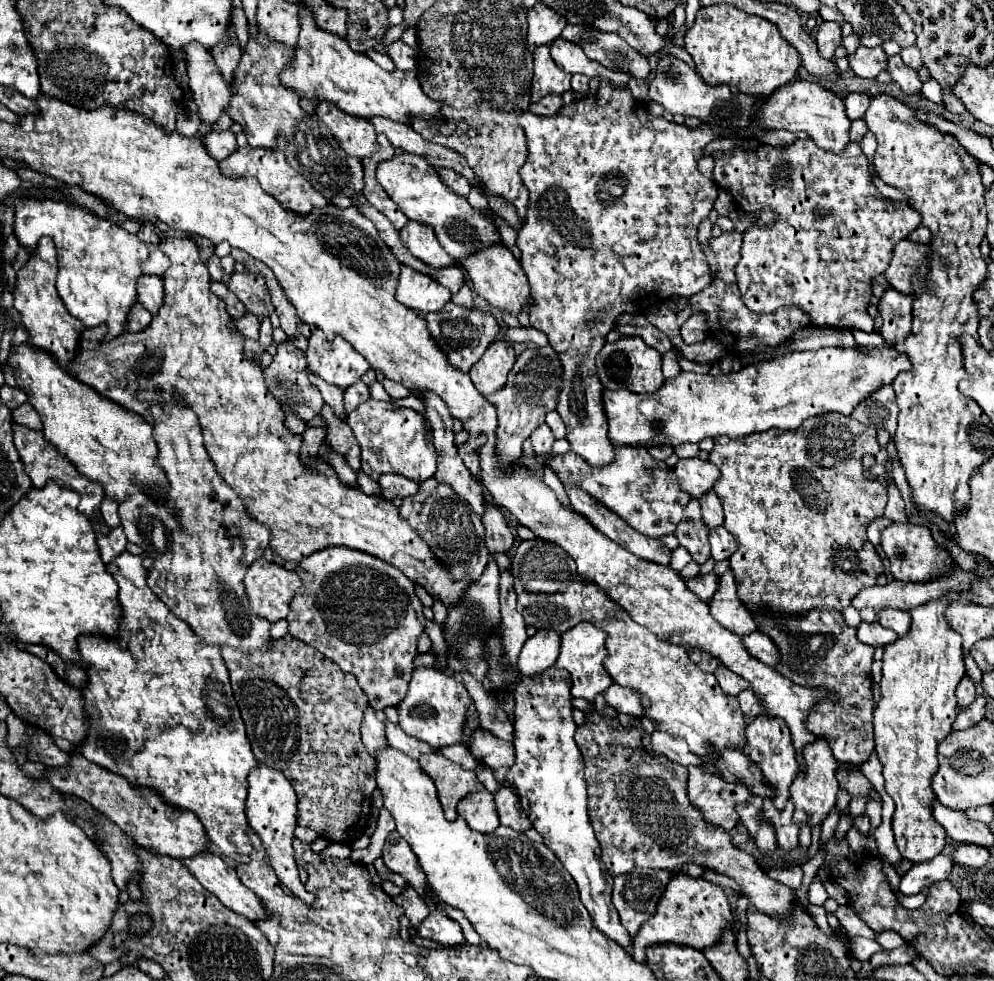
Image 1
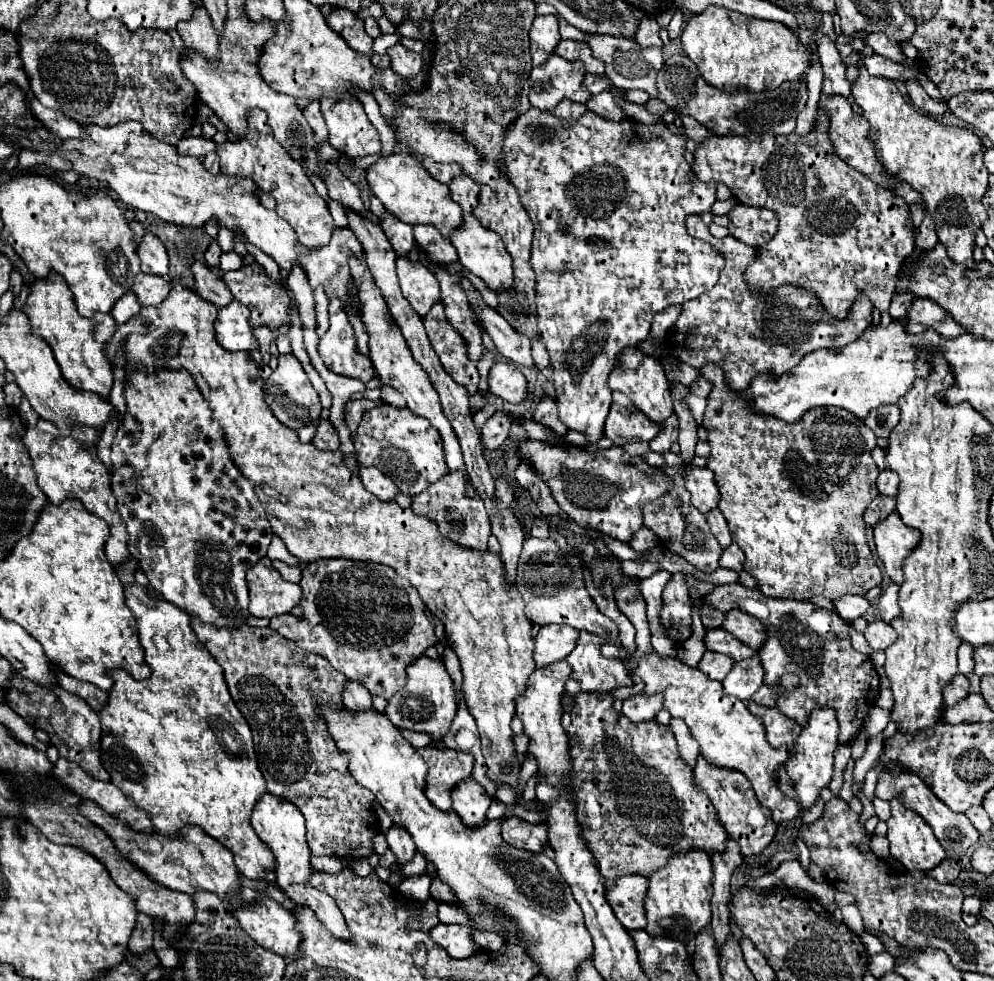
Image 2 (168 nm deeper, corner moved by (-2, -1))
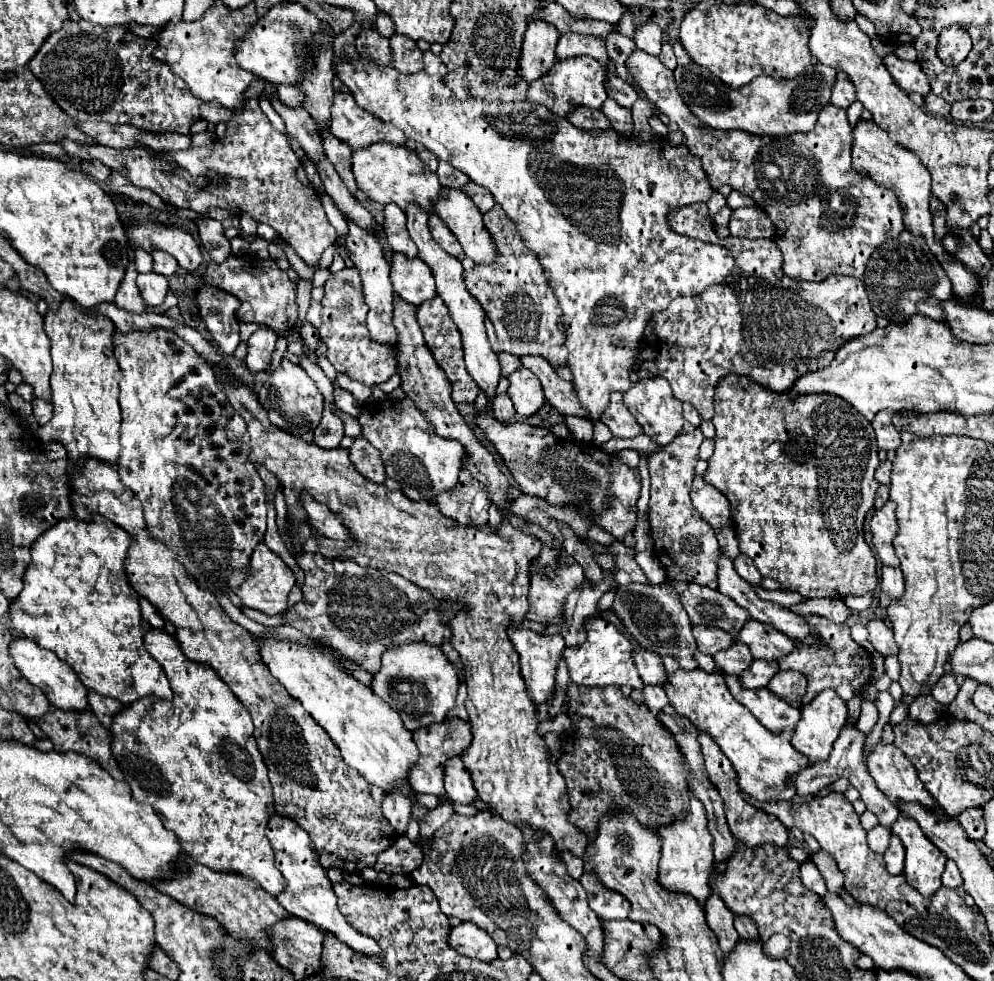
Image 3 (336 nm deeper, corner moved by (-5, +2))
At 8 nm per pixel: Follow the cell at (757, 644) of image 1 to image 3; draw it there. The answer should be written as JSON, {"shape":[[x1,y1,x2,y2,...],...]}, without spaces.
{"shape":[[695,626,693,634,697,640,697,648,703,654,711,654,711,656,723,648,729,648,735,642,733,636,729,636,727,632,719,632,715,628,705,628,705,626]]}

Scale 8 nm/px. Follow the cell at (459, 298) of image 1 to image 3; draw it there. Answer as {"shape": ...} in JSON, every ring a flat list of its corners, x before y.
{"shape":[[501,352,498,354,498,359,501,367,501,375,503,376,507,377,515,370,522,367,519,362,519,357,513,354]]}

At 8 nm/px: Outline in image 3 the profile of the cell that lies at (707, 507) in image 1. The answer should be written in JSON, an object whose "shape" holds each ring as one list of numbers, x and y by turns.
{"shape":[[723,524,723,528,717,532,717,540,719,540,721,552,725,552,727,558,733,560,739,554,739,546,737,546,735,532,733,532,733,526,731,524]]}

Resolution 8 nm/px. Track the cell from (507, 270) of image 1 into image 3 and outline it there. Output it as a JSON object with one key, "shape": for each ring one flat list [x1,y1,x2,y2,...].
{"shape":[[457,188,443,192,433,212,449,226,461,242,463,252,475,264,493,264,497,260,497,246,483,224,483,214,465,192]]}

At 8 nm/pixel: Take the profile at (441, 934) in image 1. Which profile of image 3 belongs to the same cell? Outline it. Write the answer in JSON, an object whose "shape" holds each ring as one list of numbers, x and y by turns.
{"shape":[[461,922,459,926,451,928,449,948,471,960,489,962,497,958,497,948,491,936,487,932,481,932,481,928,469,922]]}

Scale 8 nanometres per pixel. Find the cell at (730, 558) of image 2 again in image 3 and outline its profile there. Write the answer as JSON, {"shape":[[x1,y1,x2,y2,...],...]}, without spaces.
{"shape":[[739,554,735,560,733,560,733,566,737,570,737,574,747,580,749,584,759,584,761,582,761,574,757,572,757,568,753,566,753,562,745,556,745,554]]}

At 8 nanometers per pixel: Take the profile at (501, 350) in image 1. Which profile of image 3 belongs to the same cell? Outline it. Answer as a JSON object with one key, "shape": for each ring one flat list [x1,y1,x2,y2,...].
{"shape":[[519,368,509,376,507,394,513,400,515,410,517,410,519,416,535,414,545,402,543,388,541,388,539,380,527,368]]}

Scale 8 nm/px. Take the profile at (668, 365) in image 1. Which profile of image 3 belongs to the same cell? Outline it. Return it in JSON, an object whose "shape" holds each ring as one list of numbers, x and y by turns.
{"shape":[[695,428,693,432,675,438,661,452,649,456,651,500,647,508,647,518,651,524,653,552,665,566,667,576,673,580,685,580,717,588,717,562,721,550,715,538,715,530,691,506,689,498,691,482,695,478,695,464,699,460,699,444,703,440,705,440,703,432]]}

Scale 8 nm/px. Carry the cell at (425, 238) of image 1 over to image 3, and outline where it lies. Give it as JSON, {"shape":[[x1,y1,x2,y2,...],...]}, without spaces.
{"shape":[[429,214,429,232,433,240,451,256,461,254,461,244,455,240,455,234,445,226,443,220,439,220,437,214]]}

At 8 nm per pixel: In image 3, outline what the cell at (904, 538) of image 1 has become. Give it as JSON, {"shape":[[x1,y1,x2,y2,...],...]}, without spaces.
{"shape":[[889,500,881,510,877,510,871,518,871,534,877,554,885,566,899,568,899,560,893,548,893,538,897,536,899,520,895,516,895,504]]}

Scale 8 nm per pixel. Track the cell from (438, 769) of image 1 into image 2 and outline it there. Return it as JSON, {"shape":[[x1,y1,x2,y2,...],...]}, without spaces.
{"shape":[[424,747,418,753,428,763,426,775,426,797,442,811,450,811,452,799,450,791,460,781,472,775,474,755,462,753,454,749,438,749,438,747]]}

